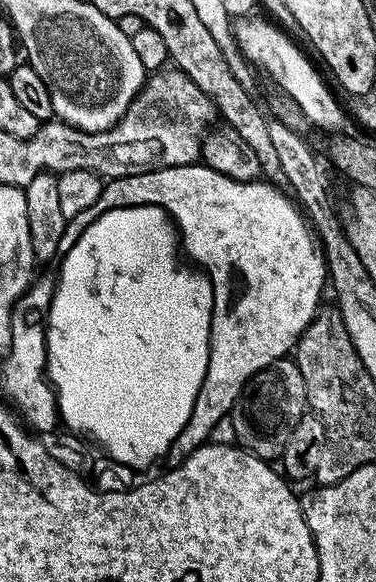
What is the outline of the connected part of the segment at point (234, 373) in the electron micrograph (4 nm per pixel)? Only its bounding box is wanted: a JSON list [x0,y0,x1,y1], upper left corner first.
[59,164,329,455]

